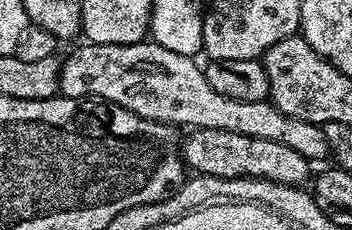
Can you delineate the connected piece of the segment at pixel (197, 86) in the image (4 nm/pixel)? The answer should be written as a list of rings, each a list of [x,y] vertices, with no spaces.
[[[143,40],[136,44],[121,46],[120,44],[82,44],[79,50],[62,58],[62,71],[58,77],[58,89],[63,98],[100,98],[104,102],[115,102],[140,116],[153,122],[168,122],[175,128],[216,128],[224,132],[240,132],[244,136],[256,136],[260,140],[276,140],[276,144],[288,144],[288,148],[296,148],[300,156],[311,160],[326,158],[330,153],[328,140],[321,126],[296,120],[296,116],[284,116],[273,104],[264,102],[241,102],[228,100],[228,96],[220,96],[220,92],[212,92],[212,84],[208,84],[205,69],[197,66],[194,58],[185,58],[176,52],[168,52],[153,40]]]

